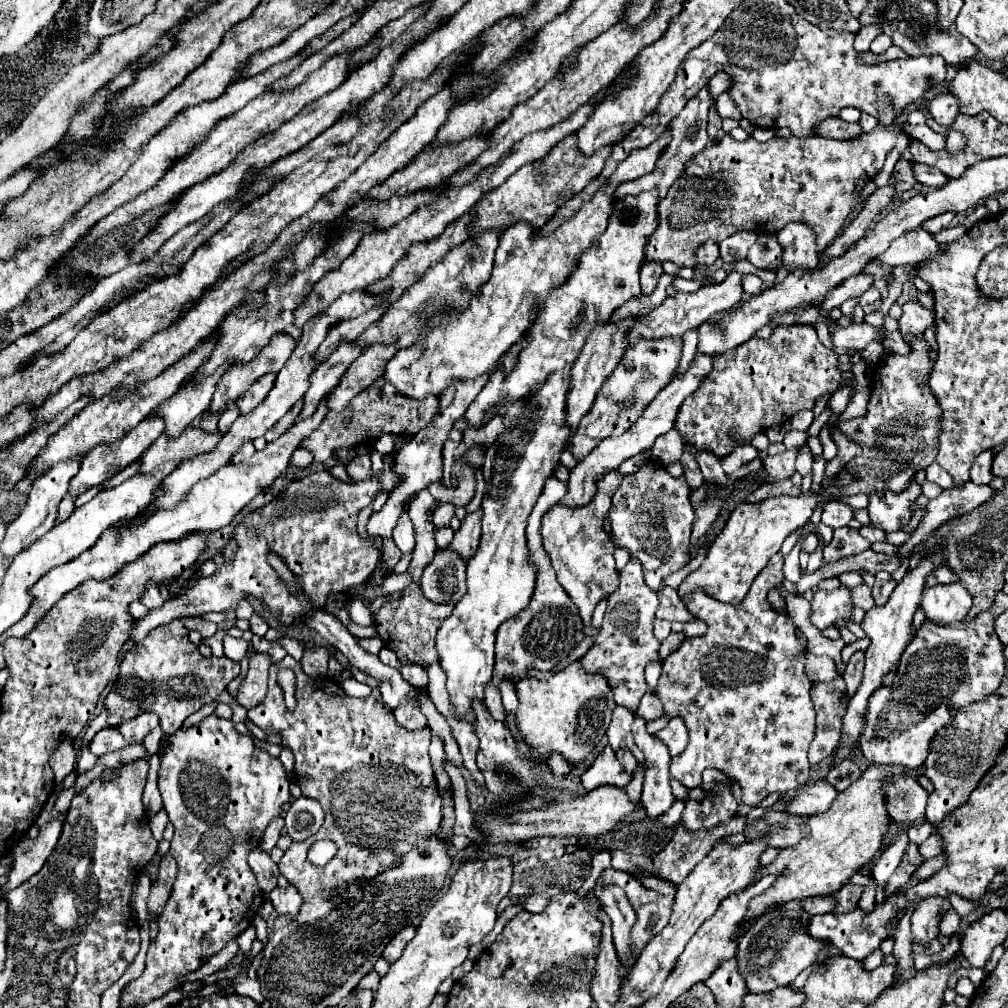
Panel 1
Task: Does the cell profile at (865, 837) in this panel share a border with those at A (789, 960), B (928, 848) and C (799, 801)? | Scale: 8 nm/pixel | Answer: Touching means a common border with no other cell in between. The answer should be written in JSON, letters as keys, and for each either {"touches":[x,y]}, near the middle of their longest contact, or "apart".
{"A":{"touches":[768,910]},"B":"apart","C":{"touches":[822,811]}}

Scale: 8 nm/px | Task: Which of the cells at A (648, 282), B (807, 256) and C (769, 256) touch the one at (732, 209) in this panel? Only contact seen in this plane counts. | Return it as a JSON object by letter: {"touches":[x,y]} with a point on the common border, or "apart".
{"A":{"touches":[654,261]},"B":{"touches":[808,227]},"C":{"touches":[766,232]}}

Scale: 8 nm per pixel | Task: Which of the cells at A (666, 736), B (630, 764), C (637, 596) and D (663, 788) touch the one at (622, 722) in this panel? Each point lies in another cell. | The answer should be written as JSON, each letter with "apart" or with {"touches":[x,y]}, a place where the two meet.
{"A":"apart","B":{"touches":[631,752]},"C":{"touches":[626,707]},"D":{"touches":[637,745]}}

